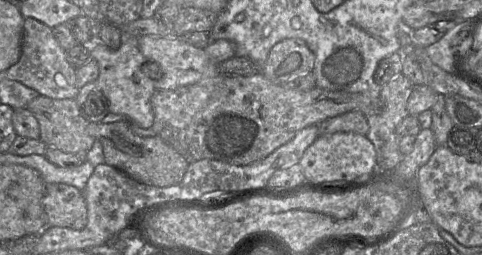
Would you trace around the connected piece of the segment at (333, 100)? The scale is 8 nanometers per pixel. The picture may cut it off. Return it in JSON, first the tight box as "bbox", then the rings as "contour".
{"bbox":[149,71,382,166],"contour":[[[260,71],[250,76],[219,74],[195,84],[156,90],[150,98],[150,104],[154,121],[149,134],[158,136],[189,163],[209,159],[238,166],[264,159],[293,139],[303,128],[318,125],[329,118],[349,111],[360,111],[365,117],[382,112],[380,95],[328,91],[317,86],[307,91],[296,90],[269,81]]]}

